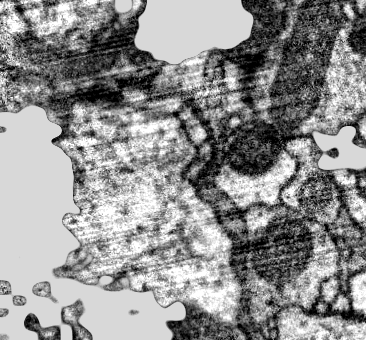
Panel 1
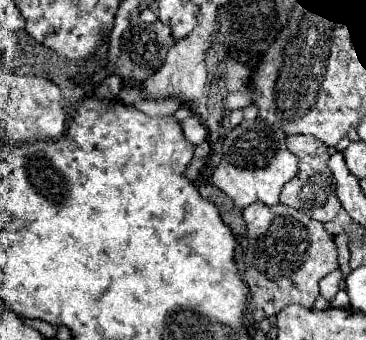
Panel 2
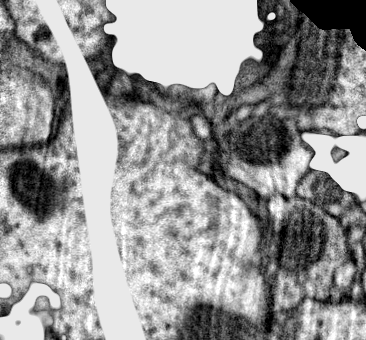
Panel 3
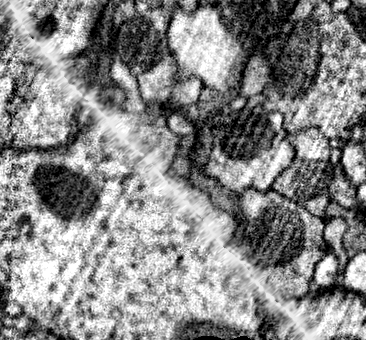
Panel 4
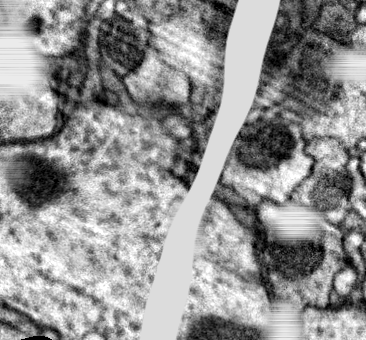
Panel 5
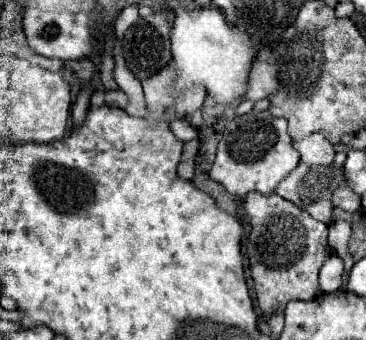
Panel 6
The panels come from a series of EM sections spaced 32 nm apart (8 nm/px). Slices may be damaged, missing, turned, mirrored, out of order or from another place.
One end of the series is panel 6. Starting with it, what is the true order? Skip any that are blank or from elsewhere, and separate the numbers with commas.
6, 4, 5, 3, 2, 1

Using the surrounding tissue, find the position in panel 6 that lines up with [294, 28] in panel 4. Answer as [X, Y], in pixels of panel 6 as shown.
[298, 33]

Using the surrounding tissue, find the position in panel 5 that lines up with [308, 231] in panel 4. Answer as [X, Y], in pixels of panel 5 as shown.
[326, 240]

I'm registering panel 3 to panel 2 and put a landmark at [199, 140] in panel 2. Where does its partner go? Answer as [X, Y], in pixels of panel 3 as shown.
[208, 137]

